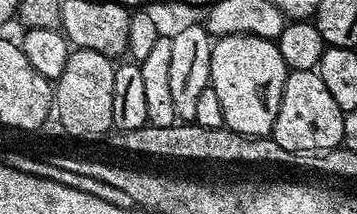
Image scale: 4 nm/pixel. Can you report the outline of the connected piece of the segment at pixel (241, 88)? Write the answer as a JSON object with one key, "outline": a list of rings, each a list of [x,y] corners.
{"outline":[[[251,34],[218,36],[212,41],[209,87],[215,90],[227,128],[244,136],[265,138],[272,133],[290,69],[285,67],[276,40]]]}

